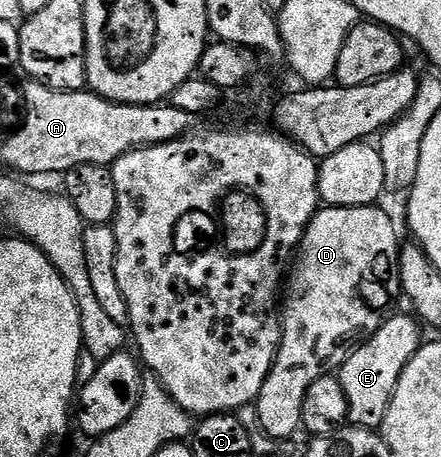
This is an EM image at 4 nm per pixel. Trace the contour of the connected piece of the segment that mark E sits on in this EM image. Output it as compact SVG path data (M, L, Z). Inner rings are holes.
M386 316L381 322L379 331L375 331L375 335L361 342L341 365L339 376L343 395L347 395L350 426L380 430L383 419L387 419L387 407L395 395L399 375L403 375L407 363L423 344L422 326L412 316L401 316L405 317Z

